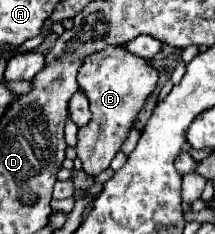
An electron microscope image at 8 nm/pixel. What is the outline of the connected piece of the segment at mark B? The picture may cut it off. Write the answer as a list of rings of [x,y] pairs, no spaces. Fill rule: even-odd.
[[[108,46],[84,60],[84,66],[78,74],[78,84],[90,100],[92,118],[78,130],[76,150],[84,172],[94,178],[104,172],[110,166],[112,158],[118,154],[146,98],[158,84],[158,70],[146,58],[140,58],[138,54],[126,50],[126,46]]]

